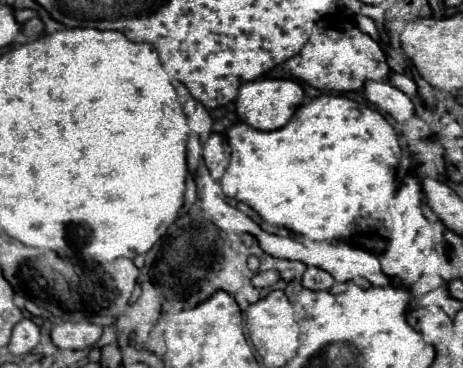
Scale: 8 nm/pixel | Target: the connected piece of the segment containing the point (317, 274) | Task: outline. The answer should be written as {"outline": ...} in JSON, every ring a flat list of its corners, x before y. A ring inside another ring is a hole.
{"outline":[[308,266,304,270,304,274,300,276,300,284,308,290,330,290,334,286,334,280,328,272,324,272,316,266]]}

